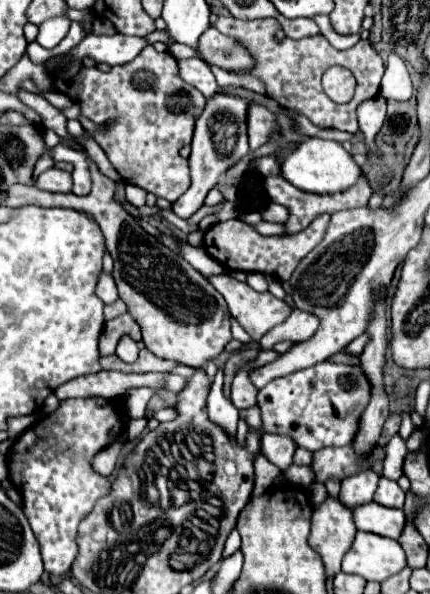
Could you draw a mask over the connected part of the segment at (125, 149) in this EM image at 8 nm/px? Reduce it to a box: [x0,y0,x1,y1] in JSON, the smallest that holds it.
[53,46,205,202]

